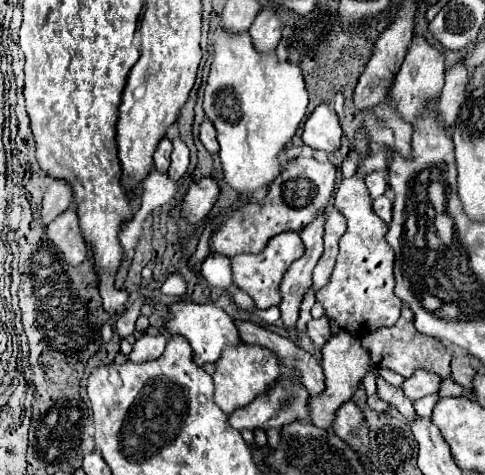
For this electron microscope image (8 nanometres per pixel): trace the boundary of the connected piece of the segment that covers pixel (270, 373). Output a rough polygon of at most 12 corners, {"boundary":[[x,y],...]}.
{"boundary":[[228,346],[214,372],[214,402],[246,406],[280,376],[262,346]]}

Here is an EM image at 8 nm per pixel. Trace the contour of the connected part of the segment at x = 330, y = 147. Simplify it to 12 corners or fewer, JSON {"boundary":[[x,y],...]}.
{"boundary":[[320,104],[304,124],[302,140],[314,150],[340,148],[340,120]]}

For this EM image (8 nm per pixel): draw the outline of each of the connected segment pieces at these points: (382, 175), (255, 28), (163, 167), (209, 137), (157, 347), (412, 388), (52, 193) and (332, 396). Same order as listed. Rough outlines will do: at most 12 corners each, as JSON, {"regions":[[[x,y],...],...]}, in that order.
{"regions":[[[386,170],[366,176],[372,200],[382,196],[388,188]],[[262,8],[250,26],[260,52],[276,50],[282,16]],[[168,138],[154,152],[154,166],[160,174],[168,170],[172,142]],[[208,118],[200,126],[200,140],[208,152],[220,150],[216,128]],[[142,334],[126,360],[146,362],[164,352],[164,336]],[[414,372],[400,388],[414,402],[438,394],[442,378]],[[52,178],[42,202],[44,224],[74,202],[70,184]],[[340,330],[322,346],[326,390],[310,422],[332,430],[334,412],[370,368],[360,340]]]}

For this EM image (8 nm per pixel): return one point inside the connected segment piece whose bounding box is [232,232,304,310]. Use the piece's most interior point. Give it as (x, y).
(258, 274)

